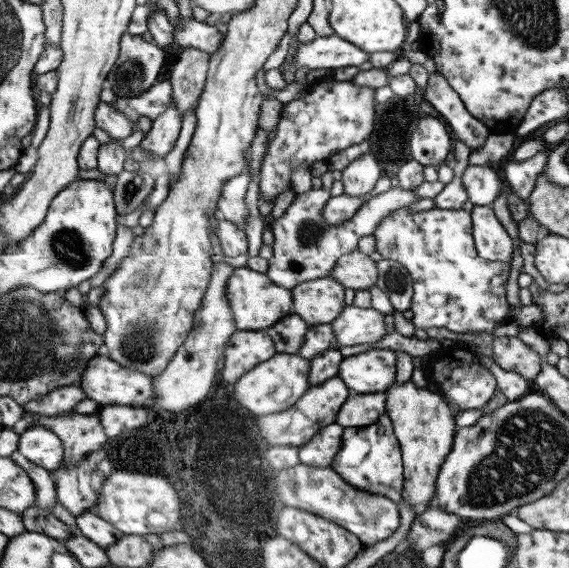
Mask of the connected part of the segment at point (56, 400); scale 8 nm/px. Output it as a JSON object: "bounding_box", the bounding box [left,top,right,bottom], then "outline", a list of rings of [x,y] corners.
{"bounding_box":[23,384,88,416],"outline":[[[77,384],[67,385],[52,390],[48,395],[30,400],[23,405],[23,410],[35,412],[42,416],[55,416],[73,413],[75,406],[88,398],[86,392]]]}

